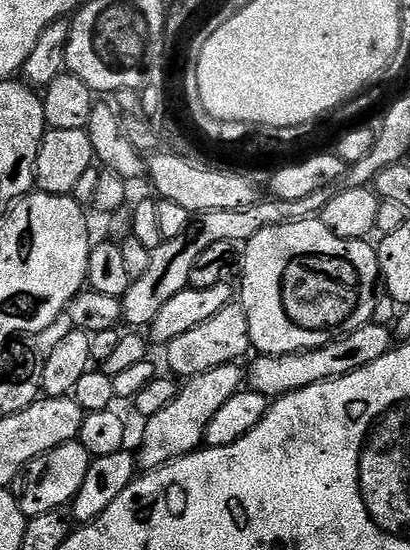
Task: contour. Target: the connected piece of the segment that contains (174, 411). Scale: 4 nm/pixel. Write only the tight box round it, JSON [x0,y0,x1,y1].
[135,363,246,472]

